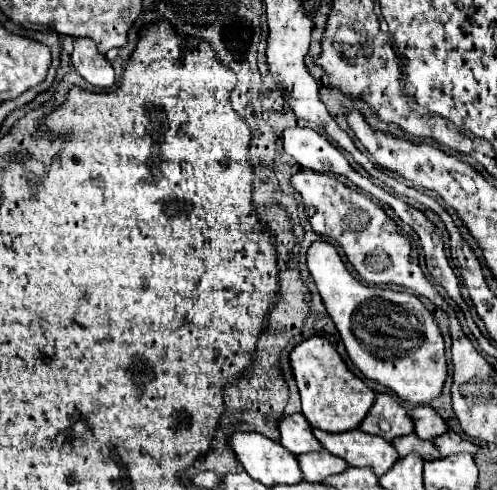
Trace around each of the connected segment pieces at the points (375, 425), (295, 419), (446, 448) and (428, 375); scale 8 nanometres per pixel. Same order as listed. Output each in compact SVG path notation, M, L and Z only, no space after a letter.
M379 394L375 398L373 408L365 416L365 420L361 422L359 430L367 432L367 434L383 436L385 440L391 442L393 438L407 436L407 434L415 432L415 426L413 426L413 420L411 420L405 406L401 406L389 394Z
M303 414L283 416L279 420L279 432L281 432L281 444L295 456L323 450L321 442L313 436L311 424L303 418Z
M449 430L447 434L441 434L433 442L435 442L435 446L439 446L439 452L443 456L451 456L451 454L459 454L459 452L469 452L475 456L479 452L479 444L469 442L467 438L455 434L453 430Z
M325 240L309 246L307 268L341 334L349 358L367 378L391 388L401 400L411 404L429 404L441 394L449 372L445 340L435 316L417 296L403 290L361 284L347 270L337 248Z

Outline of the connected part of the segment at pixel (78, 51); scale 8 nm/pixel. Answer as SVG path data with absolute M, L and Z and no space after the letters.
M75 38L71 62L89 84L97 88L111 88L115 84L115 72L111 62L103 54L99 54L91 38Z

